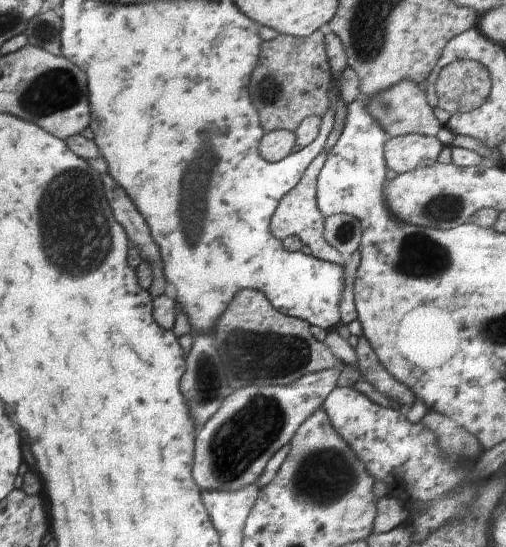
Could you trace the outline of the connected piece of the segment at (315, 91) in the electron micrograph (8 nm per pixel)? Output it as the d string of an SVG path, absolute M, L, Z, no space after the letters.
M317 30L303 39L280 34L272 41L261 41L256 67L250 75L248 96L258 113L263 133L275 130L295 133L305 118L315 116L322 119L331 105L332 81L322 31Z

